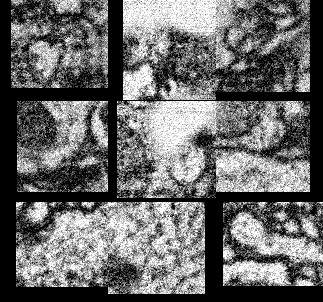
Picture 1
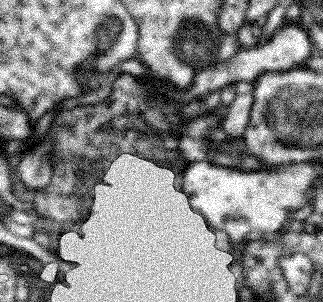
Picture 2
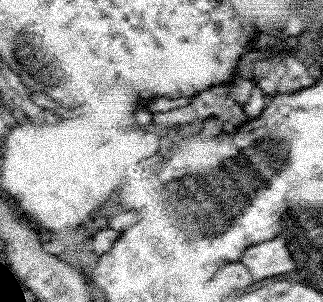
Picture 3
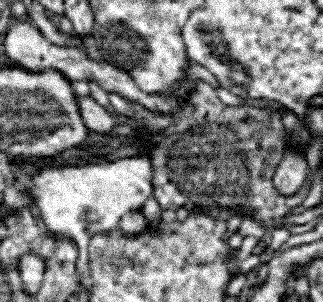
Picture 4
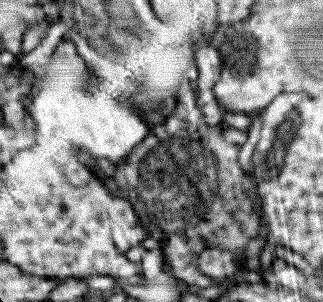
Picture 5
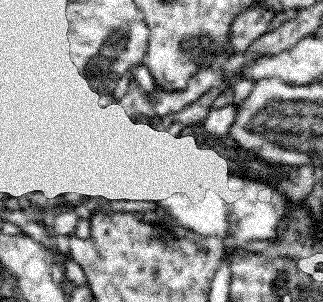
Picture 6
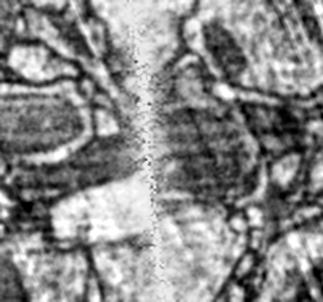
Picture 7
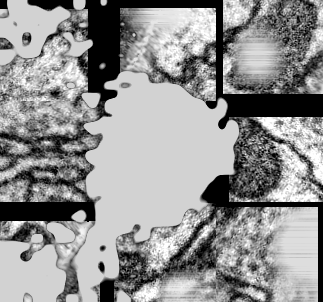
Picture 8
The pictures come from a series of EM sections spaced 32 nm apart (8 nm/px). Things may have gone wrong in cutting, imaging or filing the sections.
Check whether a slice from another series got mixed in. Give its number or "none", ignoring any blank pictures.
3

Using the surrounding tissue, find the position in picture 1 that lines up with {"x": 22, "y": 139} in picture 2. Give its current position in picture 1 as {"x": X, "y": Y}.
{"x": 212, "y": 138}

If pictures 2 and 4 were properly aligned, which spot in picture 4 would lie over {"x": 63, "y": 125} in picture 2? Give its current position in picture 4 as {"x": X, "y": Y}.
{"x": 269, "y": 122}

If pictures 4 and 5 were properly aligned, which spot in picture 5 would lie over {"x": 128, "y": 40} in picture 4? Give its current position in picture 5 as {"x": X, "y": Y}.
{"x": 248, "y": 54}

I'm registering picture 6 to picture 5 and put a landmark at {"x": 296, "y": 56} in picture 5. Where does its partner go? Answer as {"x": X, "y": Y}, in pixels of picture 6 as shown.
{"x": 172, "y": 0}

